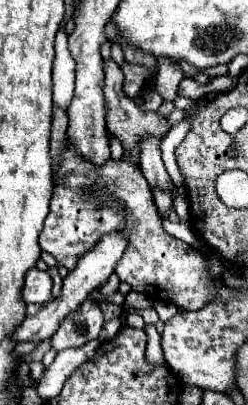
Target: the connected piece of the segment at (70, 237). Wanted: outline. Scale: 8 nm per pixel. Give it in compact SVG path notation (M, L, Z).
M65 146L59 172L61 182L53 190L49 216L45 218L45 226L39 236L41 250L53 254L67 270L73 270L79 254L95 246L103 234L125 230L131 242L115 268L121 282L129 282L135 292L171 302L181 310L199 310L211 300L215 278L207 272L209 260L197 248L163 230L153 194L139 166L123 156L119 162L109 160L105 166L97 168L91 166L91 162L83 162L71 146Z

